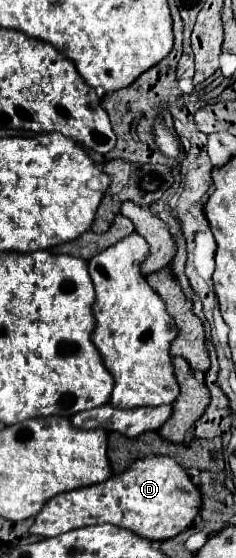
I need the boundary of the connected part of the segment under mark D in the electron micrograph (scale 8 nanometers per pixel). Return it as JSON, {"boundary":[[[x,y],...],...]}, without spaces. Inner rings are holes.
{"boundary":[[[148,456],[136,460],[126,472],[116,474],[106,482],[54,496],[36,516],[30,532],[52,538],[72,528],[108,522],[132,530],[142,538],[164,542],[190,528],[200,512],[200,506],[200,488],[176,460],[166,456]]]}

